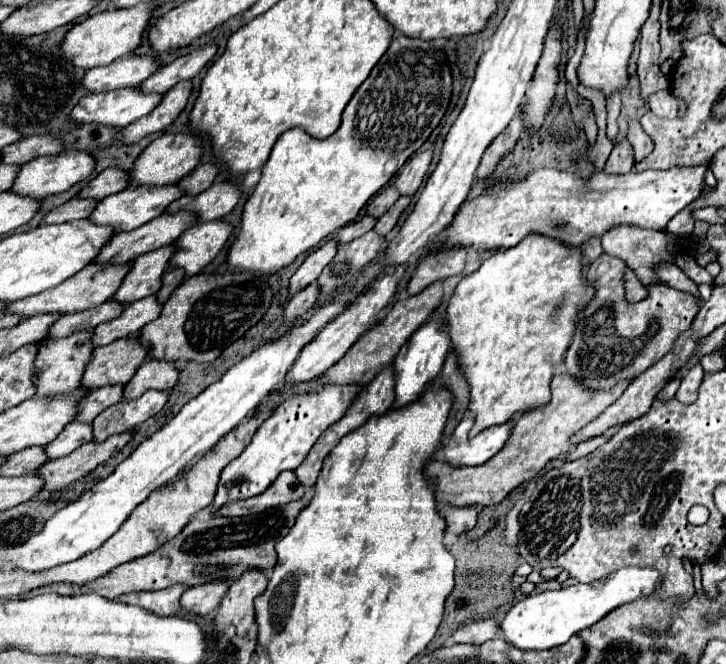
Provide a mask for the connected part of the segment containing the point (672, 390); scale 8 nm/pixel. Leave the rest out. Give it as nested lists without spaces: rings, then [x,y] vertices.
[[[686,372],[678,374],[678,378],[676,378],[676,380],[668,382],[668,384],[662,388],[662,392],[658,394],[658,400],[672,400],[672,398],[674,398],[674,394],[676,394],[676,390],[678,390],[678,386],[680,386],[680,378],[682,378],[684,374],[686,374]]]

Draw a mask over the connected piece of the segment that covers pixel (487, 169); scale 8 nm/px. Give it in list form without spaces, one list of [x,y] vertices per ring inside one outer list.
[[[518,114],[514,118],[514,122],[510,122],[508,130],[504,130],[492,144],[490,148],[486,150],[486,154],[482,156],[482,162],[478,166],[478,172],[476,172],[476,178],[478,182],[484,182],[486,178],[492,178],[494,174],[494,168],[498,166],[498,162],[508,154],[512,152],[512,148],[516,146],[516,142],[520,140],[520,134],[522,134],[522,114]]]

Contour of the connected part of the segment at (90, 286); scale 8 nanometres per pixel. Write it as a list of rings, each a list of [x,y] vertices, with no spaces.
[[[92,262],[86,268],[82,268],[78,274],[70,276],[60,286],[44,290],[42,294],[36,294],[36,296],[12,302],[6,308],[6,312],[16,312],[16,314],[20,314],[24,318],[30,318],[30,316],[36,316],[36,314],[46,314],[46,312],[68,314],[68,312],[80,312],[80,310],[86,310],[86,308],[92,308],[92,306],[100,306],[102,302],[106,302],[108,298],[112,298],[116,294],[116,290],[120,288],[124,276],[130,272],[130,268],[132,268],[132,262],[126,262],[126,264]]]

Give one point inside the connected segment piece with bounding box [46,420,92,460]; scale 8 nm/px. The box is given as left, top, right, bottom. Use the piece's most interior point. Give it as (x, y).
(77, 433)

